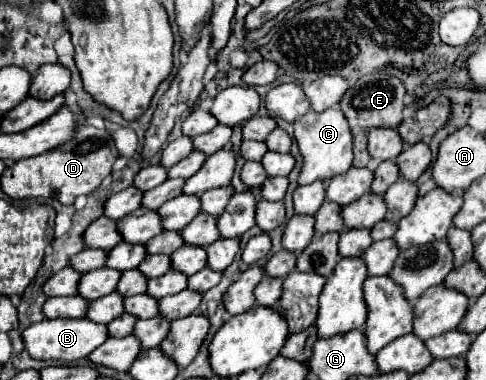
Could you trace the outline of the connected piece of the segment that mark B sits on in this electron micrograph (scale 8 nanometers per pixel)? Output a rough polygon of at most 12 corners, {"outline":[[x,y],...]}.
{"outline":[[56,318],[22,332],[32,358],[72,362],[108,338],[88,318]]}

